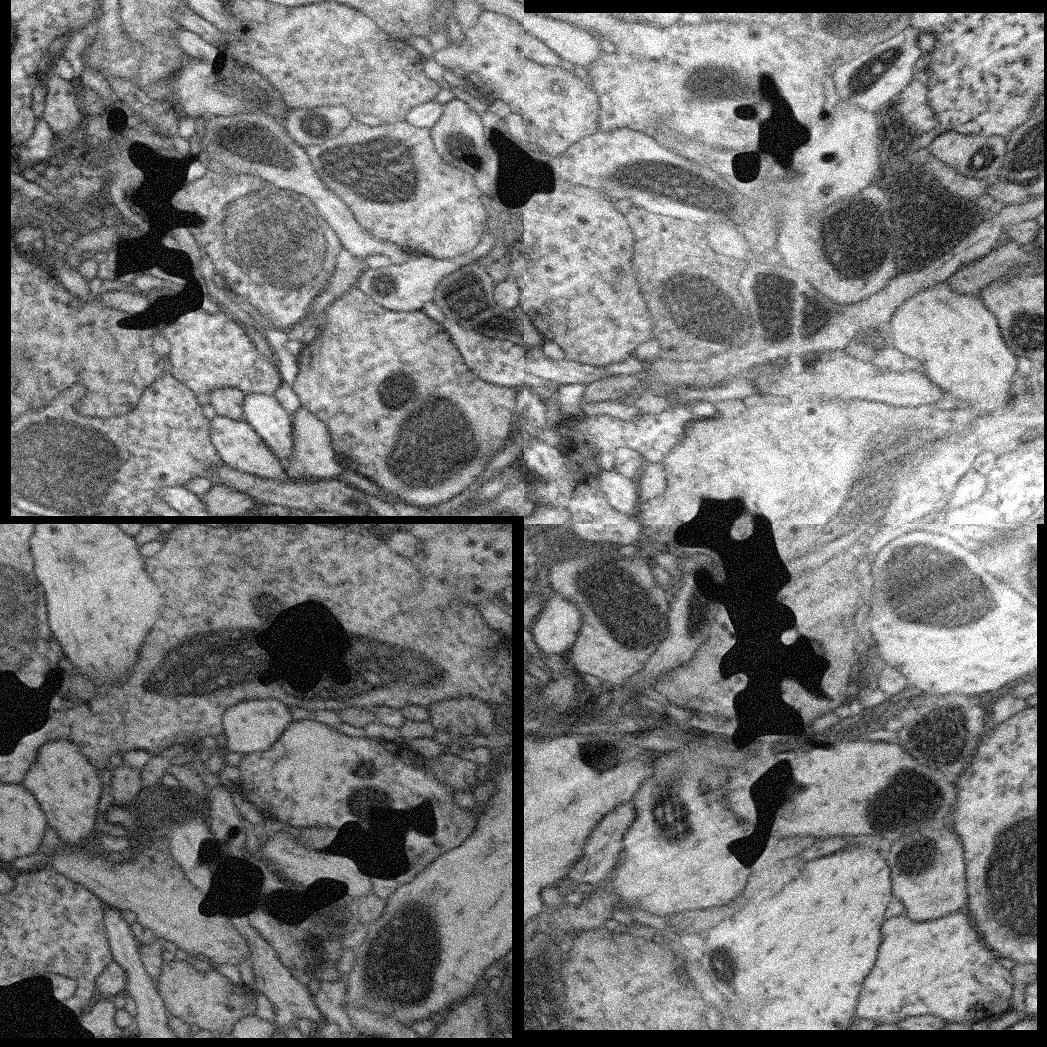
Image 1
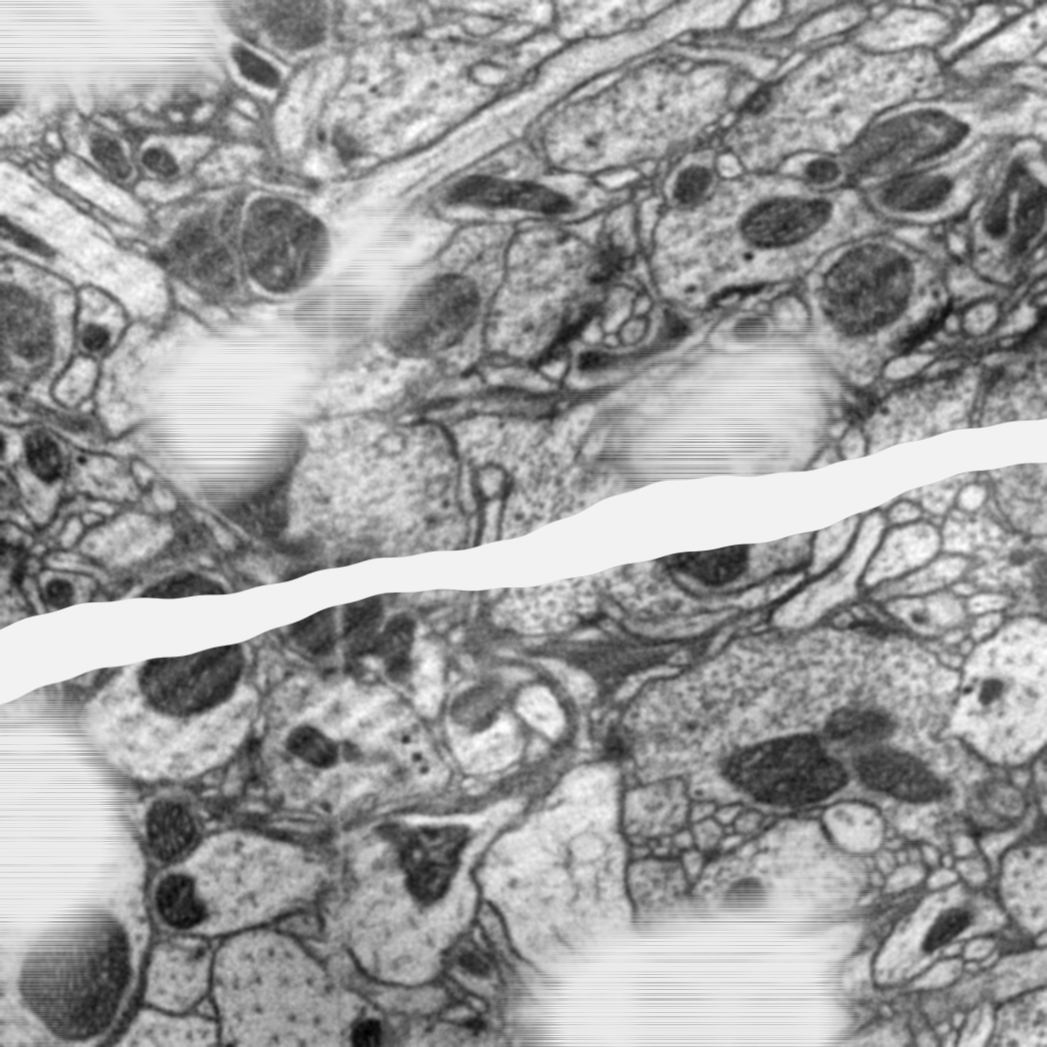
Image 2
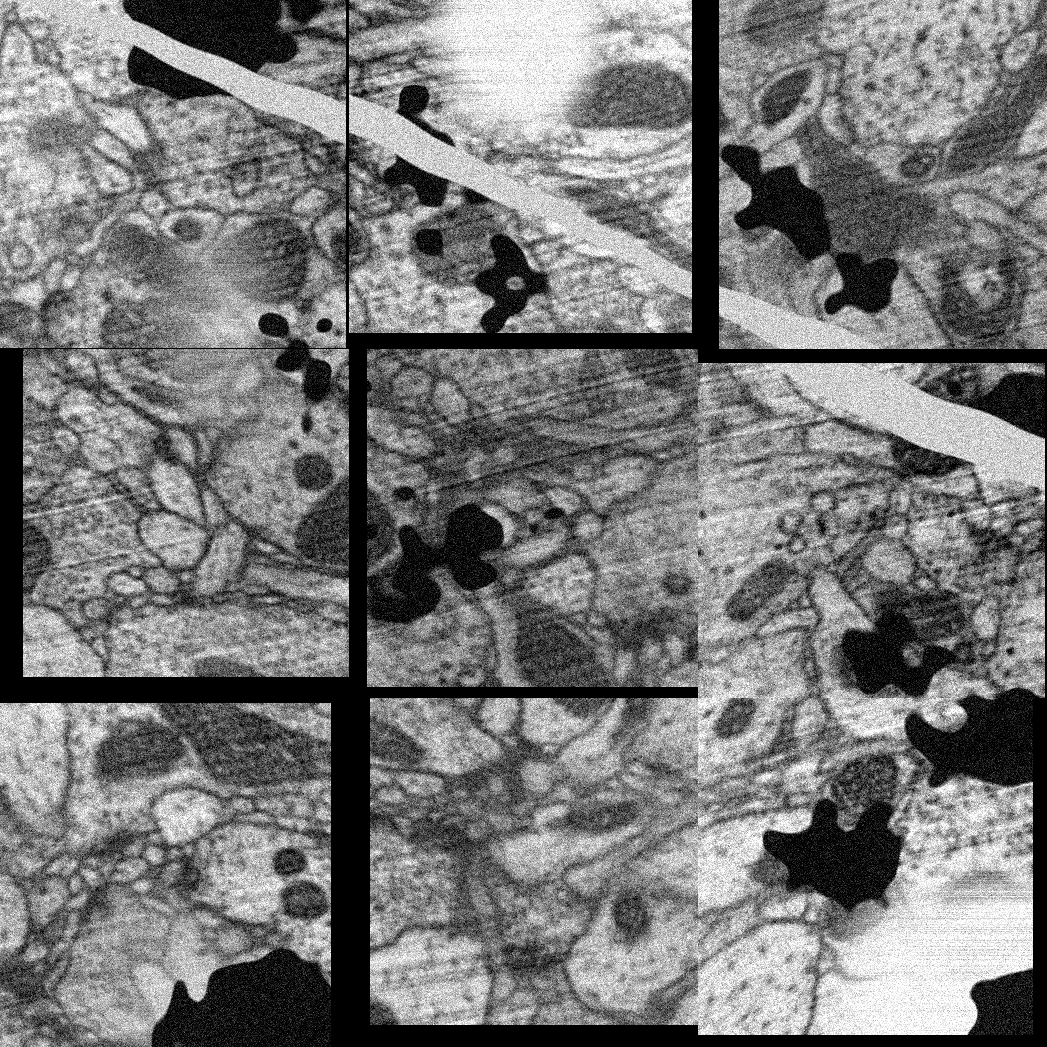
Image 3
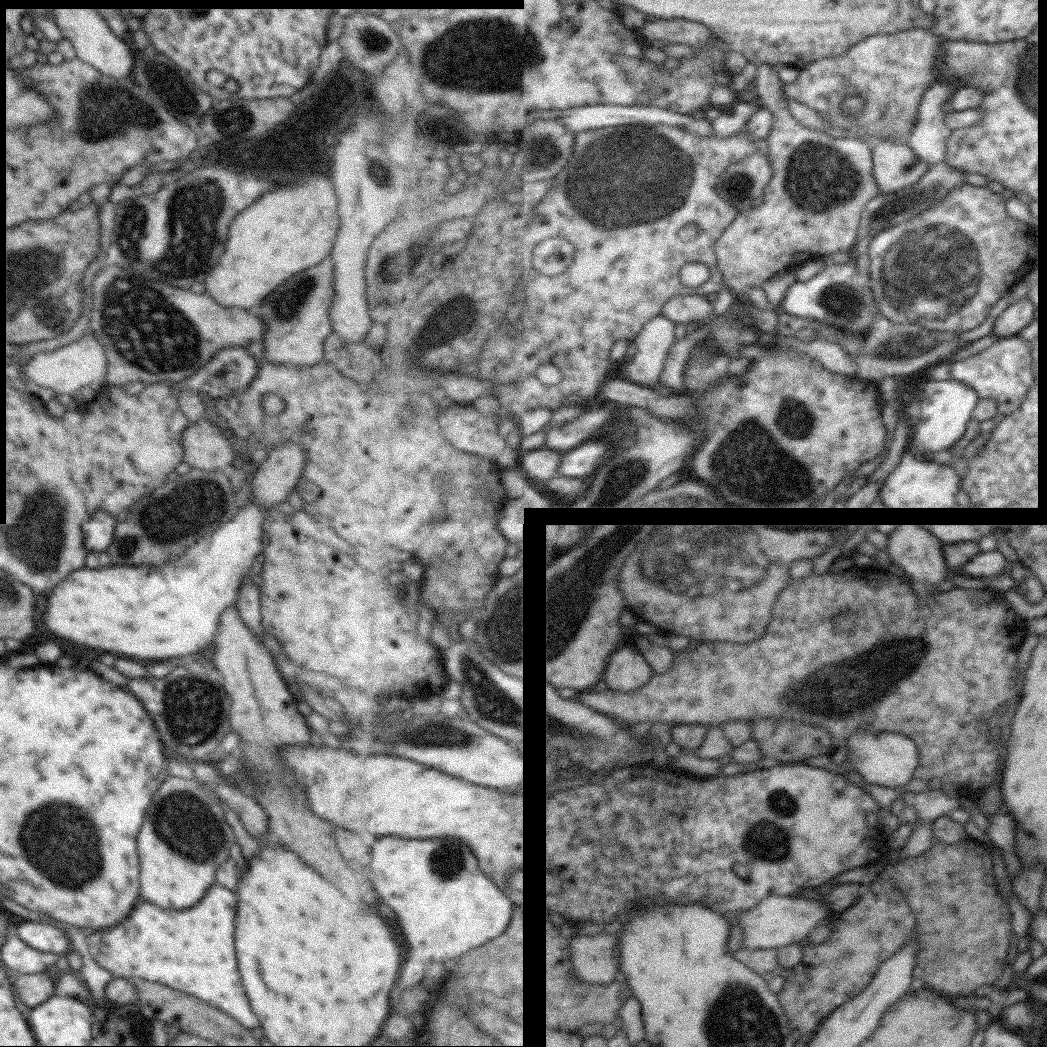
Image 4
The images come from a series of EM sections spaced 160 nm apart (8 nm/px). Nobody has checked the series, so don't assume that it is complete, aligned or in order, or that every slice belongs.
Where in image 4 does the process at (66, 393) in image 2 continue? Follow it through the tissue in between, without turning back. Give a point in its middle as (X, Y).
(84, 364)

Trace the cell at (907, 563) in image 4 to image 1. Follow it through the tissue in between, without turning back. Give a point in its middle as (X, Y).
(310, 458)

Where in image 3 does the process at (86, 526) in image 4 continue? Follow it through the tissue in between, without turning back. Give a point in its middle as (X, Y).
(985, 618)

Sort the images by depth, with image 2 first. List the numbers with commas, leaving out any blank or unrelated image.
2, 1, 3, 4

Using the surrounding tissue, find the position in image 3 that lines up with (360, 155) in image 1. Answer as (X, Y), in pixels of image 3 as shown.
(239, 253)

